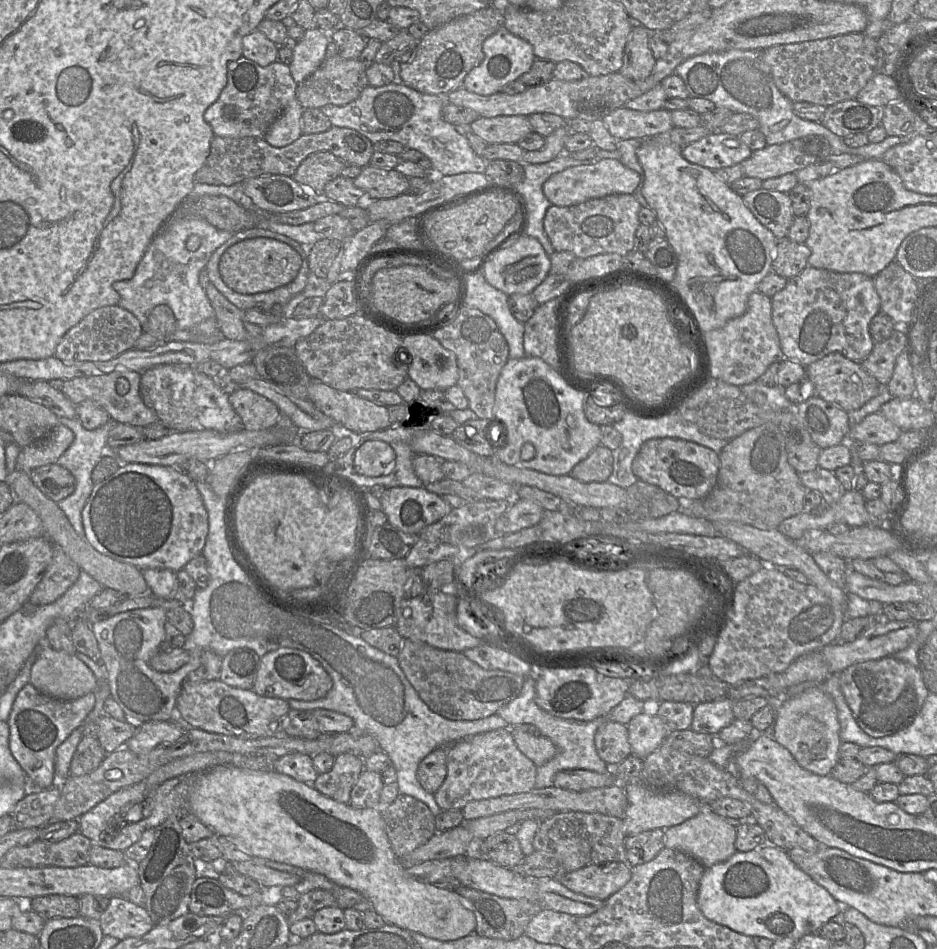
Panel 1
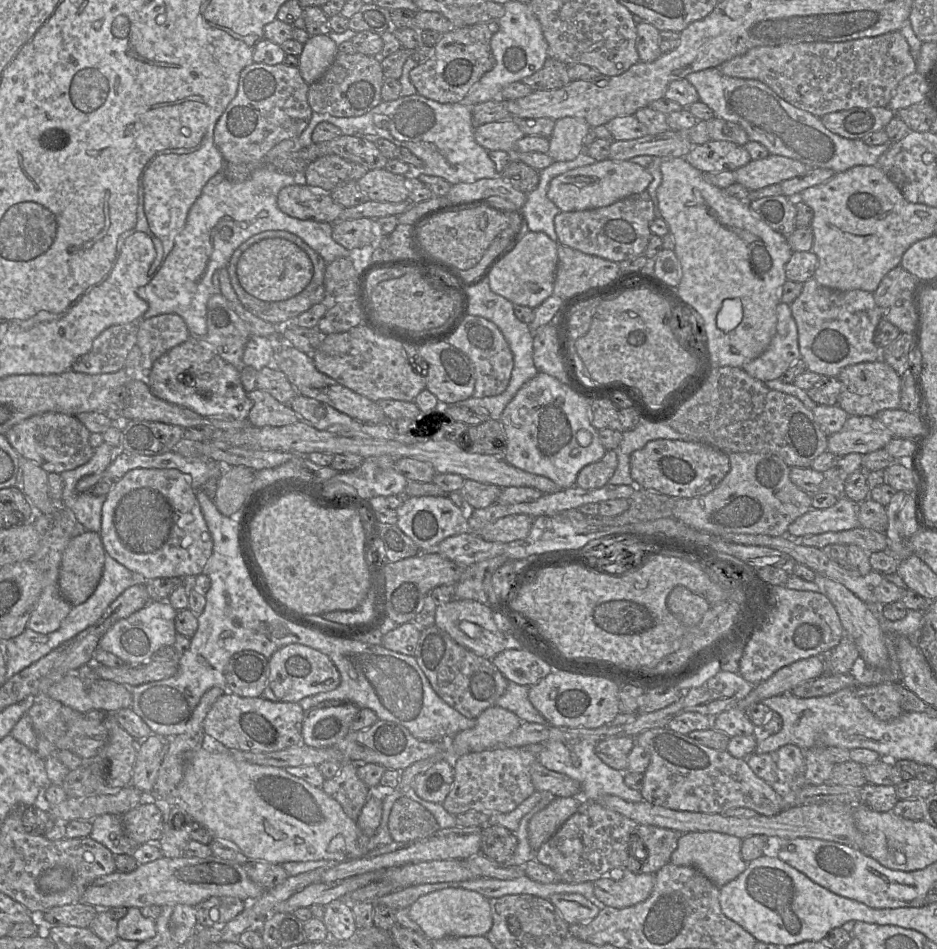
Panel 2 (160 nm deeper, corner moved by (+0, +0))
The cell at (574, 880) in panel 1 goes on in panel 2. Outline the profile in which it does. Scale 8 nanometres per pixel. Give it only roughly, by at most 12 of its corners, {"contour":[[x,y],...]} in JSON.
{"contour":[[634,874],[593,882],[596,899],[626,908],[645,901],[654,874]]}

